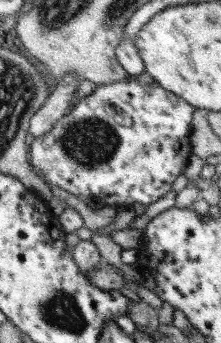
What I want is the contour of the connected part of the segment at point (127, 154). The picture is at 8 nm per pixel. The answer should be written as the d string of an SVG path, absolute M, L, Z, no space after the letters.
M130 75L124 81L100 84L91 94L78 100L48 133L33 140L31 165L36 173L44 176L44 180L83 202L90 198L102 207L119 209L132 207L136 202L148 207L170 192L194 153L191 126L194 109L191 103L166 90L156 80L151 85L142 85L140 79Z

